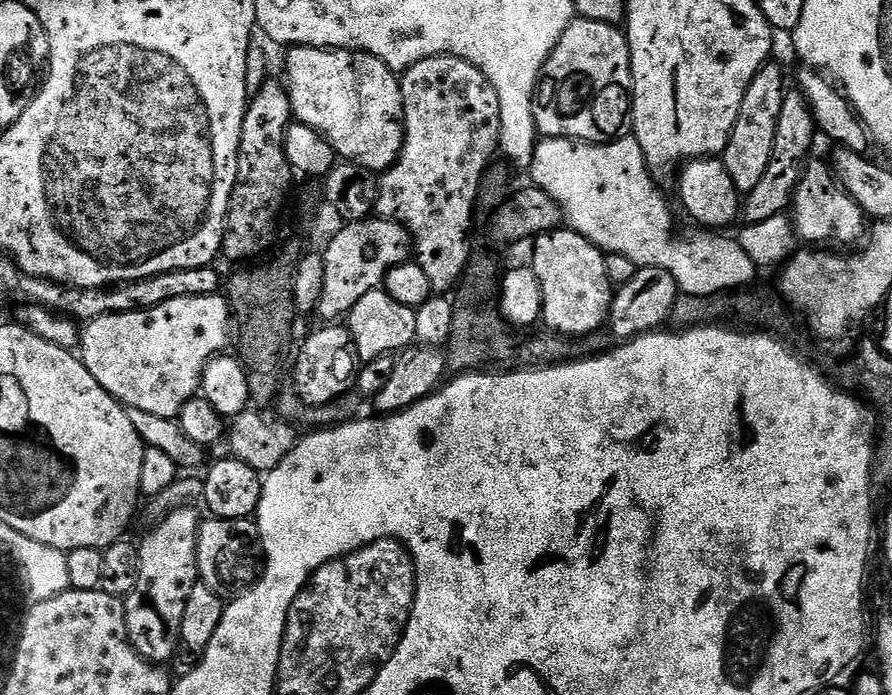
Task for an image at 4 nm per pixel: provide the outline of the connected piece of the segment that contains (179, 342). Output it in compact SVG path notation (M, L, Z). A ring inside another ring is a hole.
M223 295L178 297L144 311L87 321L80 333L78 355L86 370L125 408L175 421L182 406L200 392L205 366L227 349L231 332L234 317Z

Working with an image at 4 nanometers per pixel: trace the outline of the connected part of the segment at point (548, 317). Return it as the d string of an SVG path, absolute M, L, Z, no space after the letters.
M561 226L555 232L544 232L535 237L536 249L532 252L530 266L534 274L538 274L542 286L542 302L544 310L542 320L551 331L560 333L561 336L585 336L591 332L601 331L608 323L608 314L612 310L614 285L606 274L605 253L590 243L582 234L573 232Z

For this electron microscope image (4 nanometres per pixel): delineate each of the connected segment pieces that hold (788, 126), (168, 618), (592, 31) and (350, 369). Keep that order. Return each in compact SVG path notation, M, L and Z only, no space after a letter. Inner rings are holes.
M799 90L785 91L782 102L782 114L778 114L778 130L774 130L774 150L770 158L770 166L766 166L766 174L762 174L762 182L754 186L742 200L739 219L744 224L766 222L766 218L785 215L789 211L796 187L800 185L800 177L804 174L808 151L818 137L816 119L812 117L812 107L808 99Z
M189 506L174 510L164 520L155 525L156 528L144 541L139 541L140 565L136 588L129 593L124 600L126 610L126 630L128 640L138 650L142 658L153 662L168 662L175 654L176 648L181 647L180 627L182 626L182 614L186 614L186 598L190 598L190 590L198 582L198 569L196 566L196 547L200 537L200 525L202 516L196 513L195 507Z
M579 18L562 34L536 86L534 120L541 137L561 136L589 144L621 139L632 110L632 63L627 35L617 25Z
M328 322L323 326L325 328L316 328L305 338L296 356L296 369L292 372L292 380L296 383L294 390L304 404L334 402L334 398L353 391L356 373L362 363L347 326L340 322Z

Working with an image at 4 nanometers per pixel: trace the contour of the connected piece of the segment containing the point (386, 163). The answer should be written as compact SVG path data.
M295 46L289 47L287 52L288 57L284 60L284 72L288 75L286 91L292 103L293 117L299 123L319 130L330 142L330 146L335 150L341 161L361 164L377 174L387 172L400 157L400 151L404 145L404 103L402 102L402 90L400 89L400 76L393 69L388 68L386 62L374 58L369 52L352 52L349 48L298 48Z

